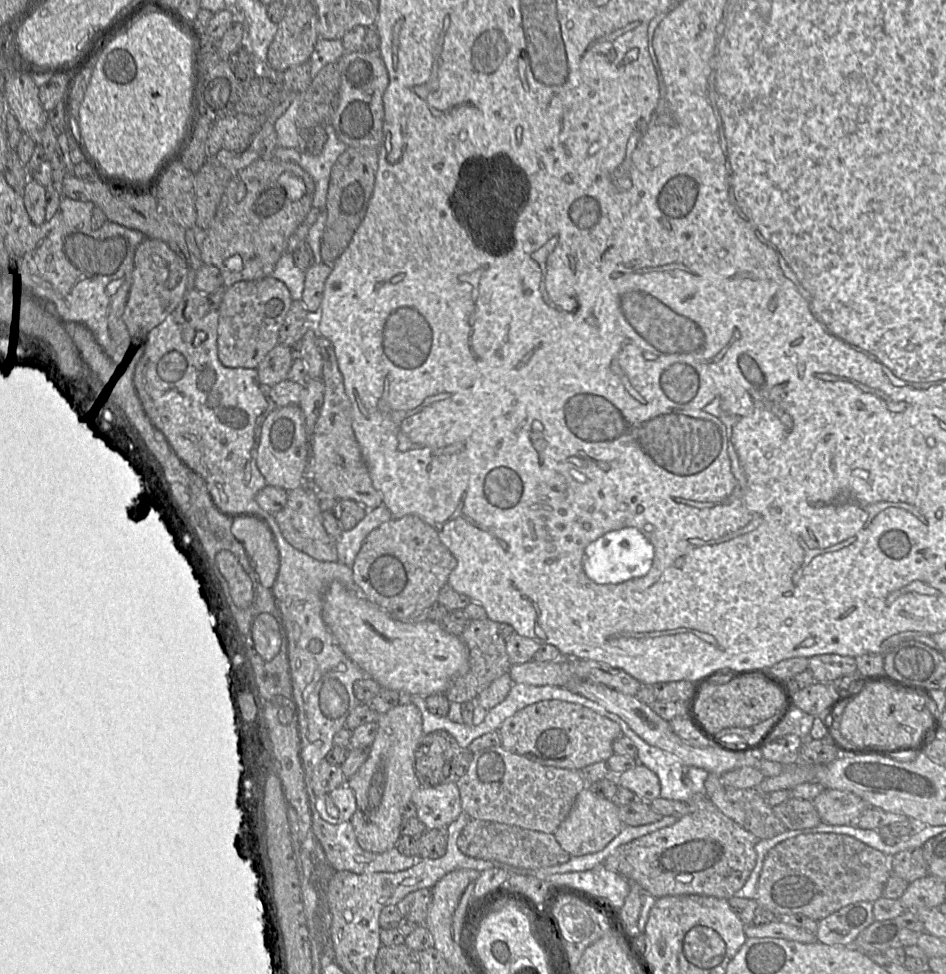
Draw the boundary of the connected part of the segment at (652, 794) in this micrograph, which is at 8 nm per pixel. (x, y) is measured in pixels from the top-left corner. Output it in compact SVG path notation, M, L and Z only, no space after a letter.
M642 764L613 777L616 778L618 786L631 790L642 801L650 803L660 797L658 776Z

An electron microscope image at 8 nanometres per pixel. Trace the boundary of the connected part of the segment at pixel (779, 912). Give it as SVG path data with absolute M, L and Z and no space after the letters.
M836 833L801 834L777 844L767 853L757 882L757 901L760 907L764 907L770 910L776 916L802 914L815 921L820 921L849 904L853 904L859 901L868 901L873 903L874 901L882 897L885 885L890 875L890 857L882 853L881 851L866 845L865 843L857 840L854 837Z

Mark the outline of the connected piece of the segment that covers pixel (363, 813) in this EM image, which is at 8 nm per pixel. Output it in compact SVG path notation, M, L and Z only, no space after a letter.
M410 700L379 716L377 734L369 747L369 755L356 773L346 780L356 797L356 810L350 820L357 842L366 851L383 853L394 847L401 837L402 811L411 801L413 793L421 786L415 773L415 751L422 738L422 715L419 708Z

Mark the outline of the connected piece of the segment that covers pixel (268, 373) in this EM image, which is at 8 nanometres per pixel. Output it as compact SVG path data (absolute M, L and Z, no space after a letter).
M278 343L267 353L257 367L260 381L272 387L287 379L292 361L290 348Z

